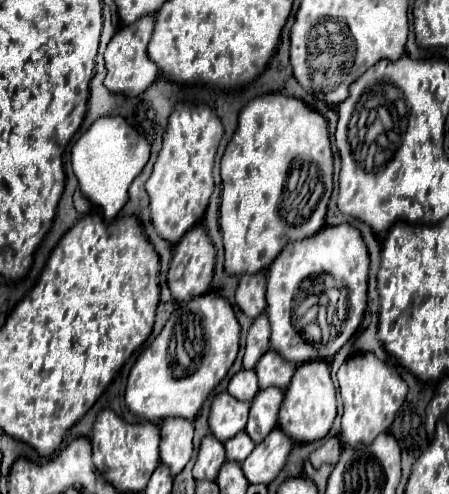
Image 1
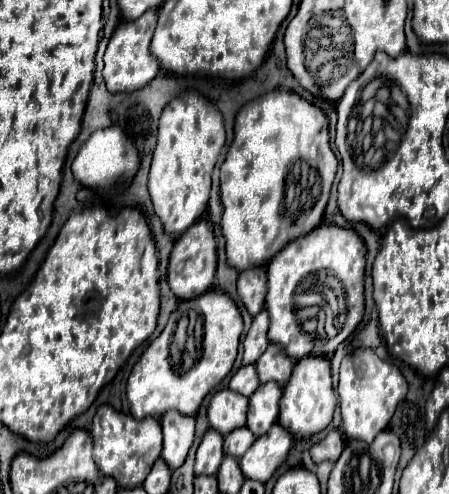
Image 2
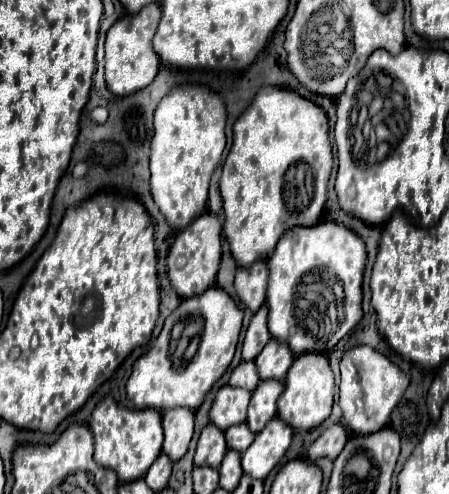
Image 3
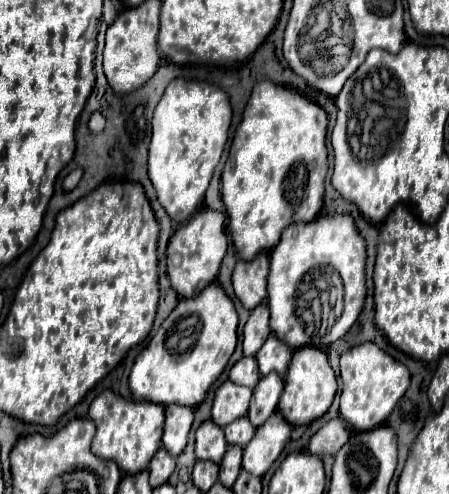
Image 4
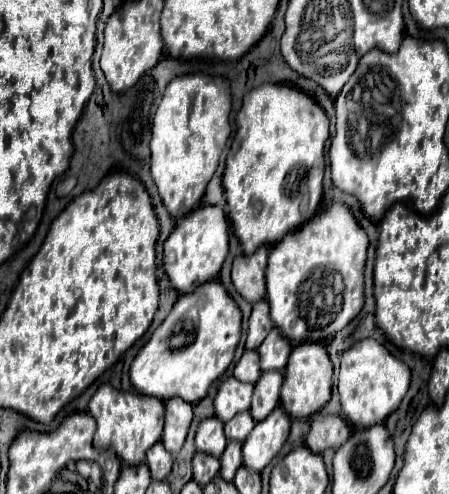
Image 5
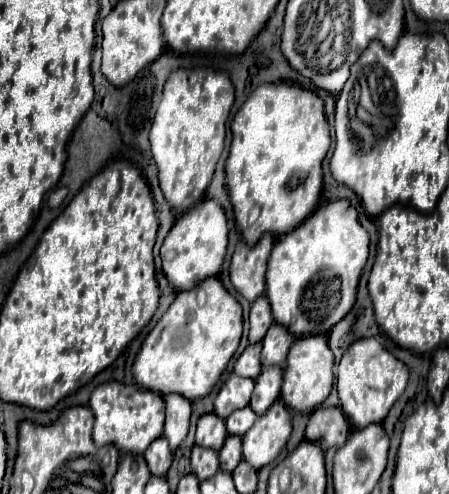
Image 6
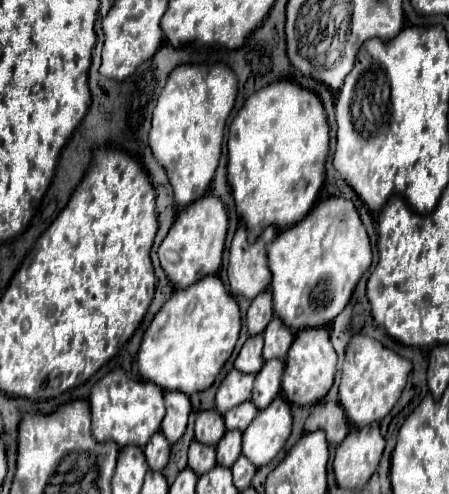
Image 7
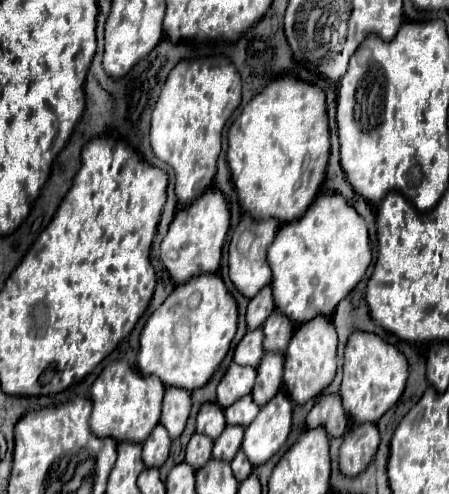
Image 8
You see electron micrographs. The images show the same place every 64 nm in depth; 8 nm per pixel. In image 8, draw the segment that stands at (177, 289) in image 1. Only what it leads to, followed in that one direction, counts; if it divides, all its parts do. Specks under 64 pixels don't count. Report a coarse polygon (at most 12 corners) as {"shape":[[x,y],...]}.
{"shape":[[220,190],[176,212],[160,260],[176,284],[216,272],[230,230]]}

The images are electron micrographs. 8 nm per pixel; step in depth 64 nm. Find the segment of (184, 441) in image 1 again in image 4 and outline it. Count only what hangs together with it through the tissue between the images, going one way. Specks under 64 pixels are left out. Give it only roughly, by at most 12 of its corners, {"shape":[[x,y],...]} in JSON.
{"shape":[[168,404],[162,446],[178,456],[186,446],[194,412]]}

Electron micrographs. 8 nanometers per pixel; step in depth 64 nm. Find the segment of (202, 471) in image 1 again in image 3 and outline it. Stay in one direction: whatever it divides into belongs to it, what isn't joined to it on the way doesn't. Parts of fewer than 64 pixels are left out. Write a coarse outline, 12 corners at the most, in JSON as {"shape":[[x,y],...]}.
{"shape":[[208,424],[198,438],[194,462],[218,468],[228,446],[224,432]]}

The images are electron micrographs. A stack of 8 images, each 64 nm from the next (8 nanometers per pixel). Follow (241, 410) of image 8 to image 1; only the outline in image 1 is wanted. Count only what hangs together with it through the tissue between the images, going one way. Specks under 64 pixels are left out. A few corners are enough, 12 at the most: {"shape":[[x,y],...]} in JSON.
{"shape":[[246,432],[226,440],[226,458],[242,462],[254,442]]}

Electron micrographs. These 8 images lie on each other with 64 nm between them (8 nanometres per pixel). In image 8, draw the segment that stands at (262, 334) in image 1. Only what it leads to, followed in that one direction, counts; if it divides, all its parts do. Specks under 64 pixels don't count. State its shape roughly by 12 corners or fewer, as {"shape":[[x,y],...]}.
{"shape":[[264,286],[248,304],[248,328],[260,328],[274,310],[272,288]]}

